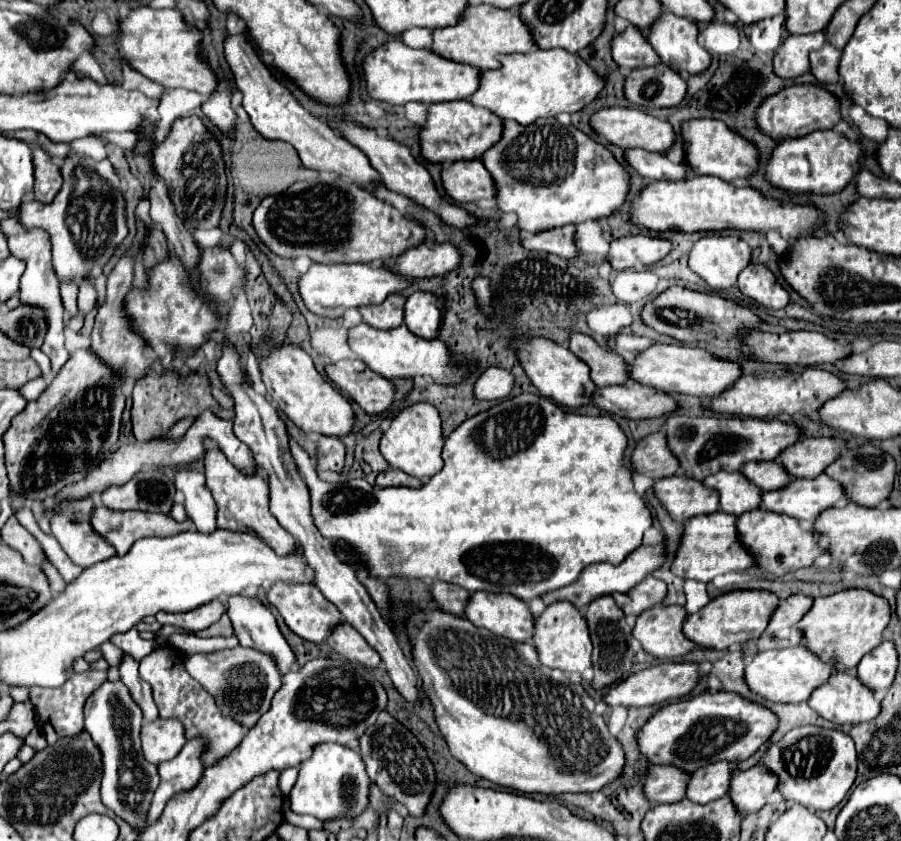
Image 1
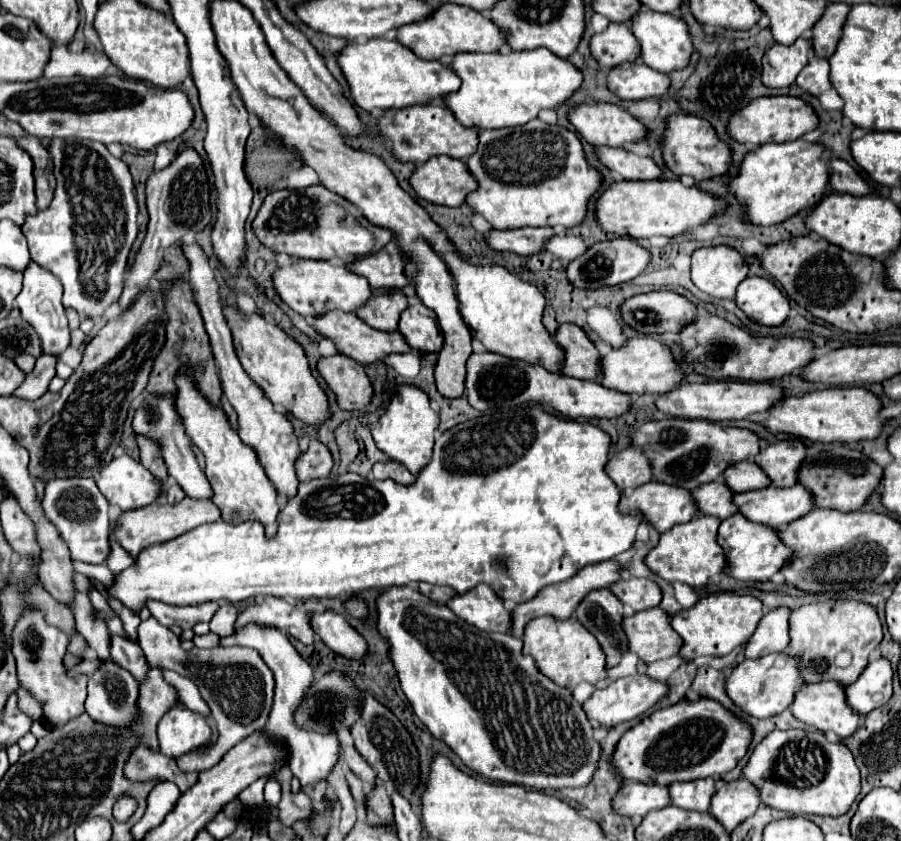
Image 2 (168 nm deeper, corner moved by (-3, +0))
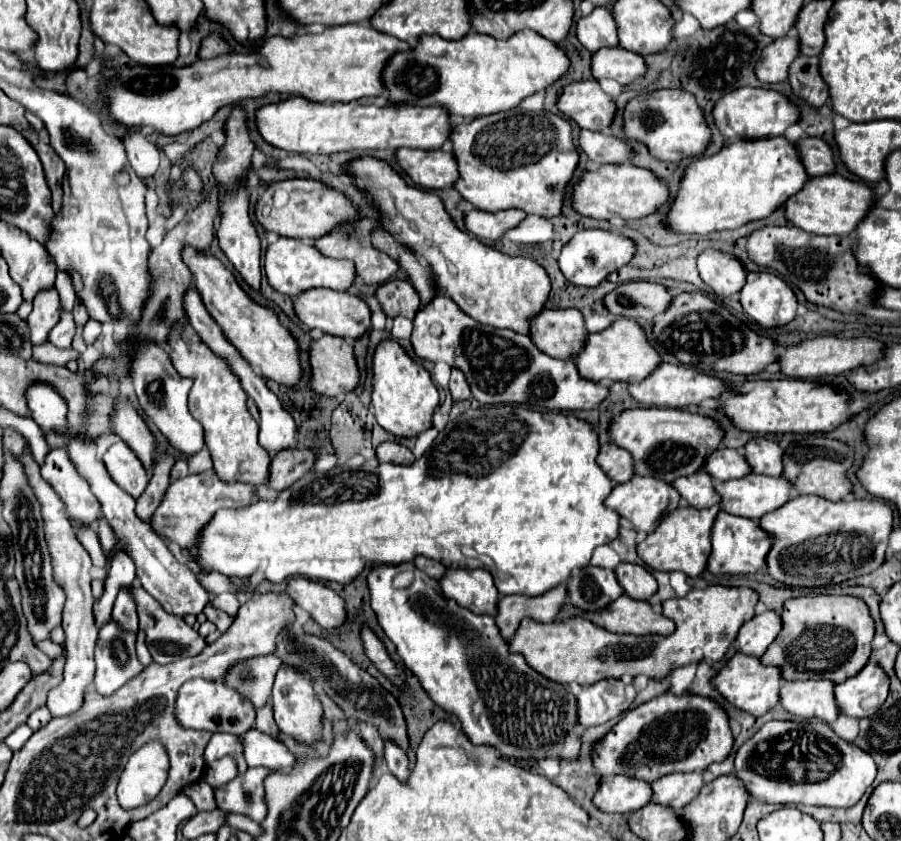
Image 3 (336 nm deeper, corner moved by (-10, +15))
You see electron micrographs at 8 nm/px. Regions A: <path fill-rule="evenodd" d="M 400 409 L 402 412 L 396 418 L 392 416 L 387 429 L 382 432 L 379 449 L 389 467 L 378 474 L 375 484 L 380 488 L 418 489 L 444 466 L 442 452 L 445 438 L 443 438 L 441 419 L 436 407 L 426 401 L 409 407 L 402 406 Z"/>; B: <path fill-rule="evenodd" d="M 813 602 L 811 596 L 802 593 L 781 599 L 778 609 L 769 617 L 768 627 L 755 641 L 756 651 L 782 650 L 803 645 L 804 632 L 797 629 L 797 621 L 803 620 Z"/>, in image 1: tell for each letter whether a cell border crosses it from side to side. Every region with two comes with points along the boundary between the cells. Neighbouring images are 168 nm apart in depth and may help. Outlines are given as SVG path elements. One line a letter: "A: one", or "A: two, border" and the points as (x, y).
A: two, border (389, 467), (396, 467), (409, 475), (414, 475), (423, 482)
B: one

